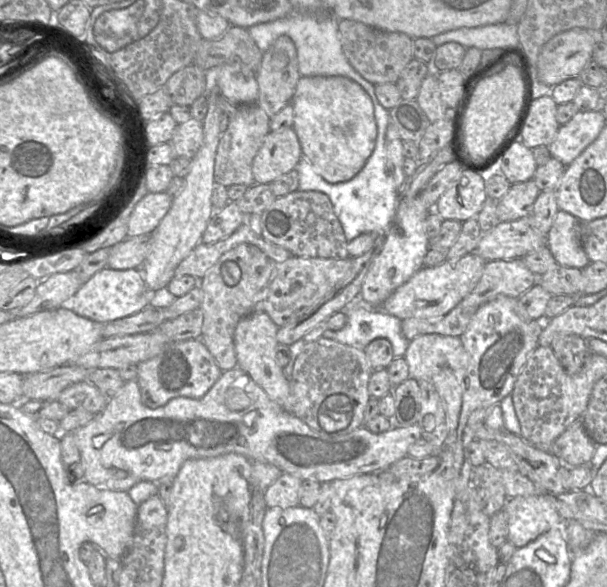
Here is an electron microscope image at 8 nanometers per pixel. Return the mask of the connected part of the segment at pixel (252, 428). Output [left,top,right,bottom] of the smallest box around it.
[73,366,422,492]

